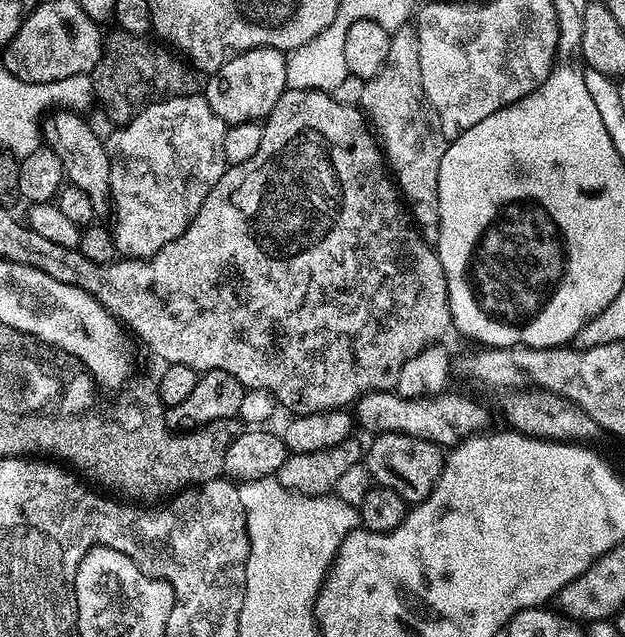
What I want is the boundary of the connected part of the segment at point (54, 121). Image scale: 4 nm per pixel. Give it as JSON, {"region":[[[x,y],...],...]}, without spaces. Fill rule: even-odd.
{"region":[[[54,111],[44,117],[43,140],[47,147],[55,150],[55,154],[59,154],[66,181],[79,186],[79,190],[87,190],[87,198],[91,198],[91,206],[95,206],[95,214],[98,218],[108,217],[113,199],[111,166],[107,158],[105,140],[94,132],[92,123],[84,115],[76,112]]]}

